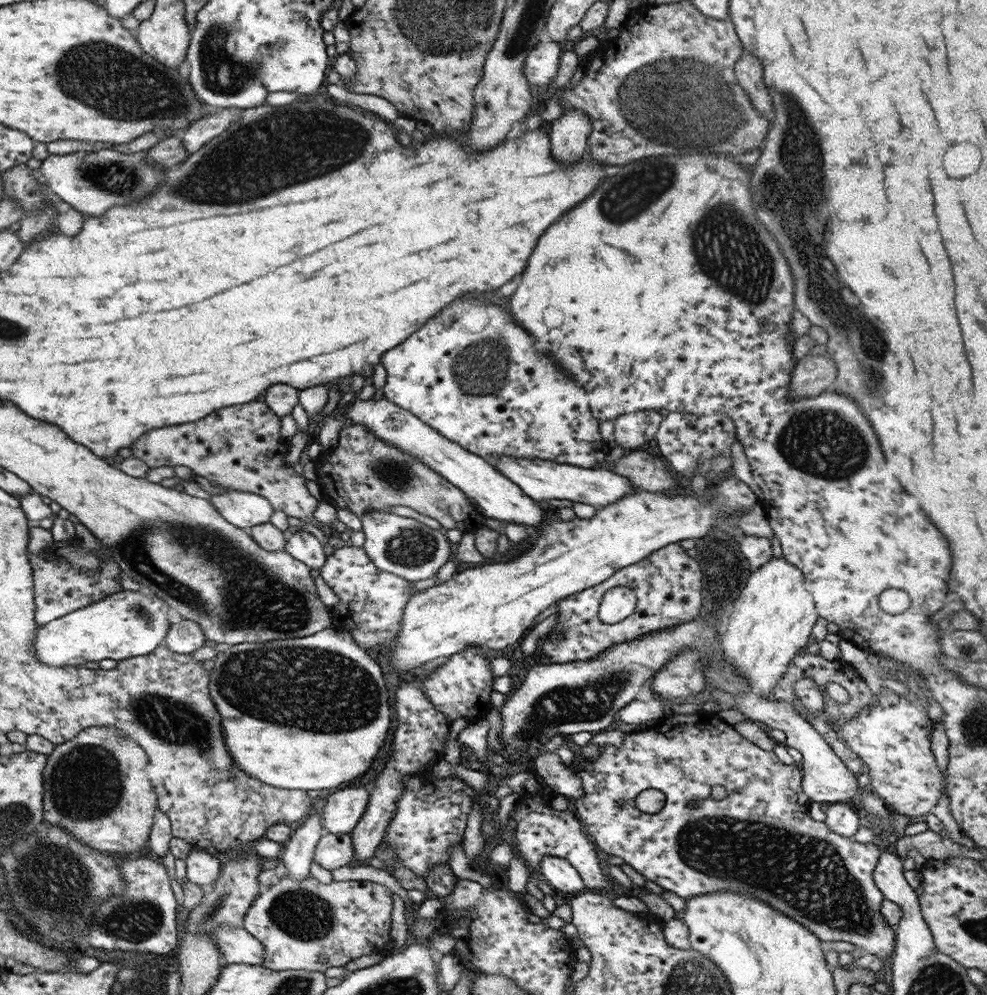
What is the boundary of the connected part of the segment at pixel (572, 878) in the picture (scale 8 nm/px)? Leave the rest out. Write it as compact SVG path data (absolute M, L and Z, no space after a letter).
M545 856L541 860L539 874L545 878L550 886L562 892L580 892L585 887L578 871L564 858Z

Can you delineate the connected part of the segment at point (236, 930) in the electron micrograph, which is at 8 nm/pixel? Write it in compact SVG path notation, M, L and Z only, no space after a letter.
M226 923L214 929L214 942L218 942L227 964L262 965L266 960L266 946L254 938L242 926L234 927Z

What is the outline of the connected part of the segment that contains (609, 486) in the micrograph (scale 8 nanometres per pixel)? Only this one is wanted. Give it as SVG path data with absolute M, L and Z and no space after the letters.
M498 455L498 457L488 459L496 470L510 478L517 484L524 494L530 496L534 501L540 500L571 500L582 504L589 504L593 507L596 504L606 506L618 501L619 498L630 493L636 493L636 488L632 482L624 476L618 476L610 468L595 467L592 469L581 466L565 465L557 462L547 461L540 458L518 457L514 455Z

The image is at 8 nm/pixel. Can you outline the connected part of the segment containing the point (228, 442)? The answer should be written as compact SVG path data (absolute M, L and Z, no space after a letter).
M262 399L227 406L225 409L216 410L208 417L194 422L150 430L146 436L133 442L130 449L133 457L143 460L151 468L188 466L192 470L193 476L203 476L216 486L224 486L232 491L260 494L268 499L274 510L282 510L292 522L302 522L310 527L310 524L319 524L318 520L314 518L314 509L318 502L324 500L324 497L318 498L318 494L310 494L310 482L306 482L306 477L295 472L292 466L286 465L285 458L290 452L290 441L282 438L282 434L280 434L278 415L274 414L273 409Z

